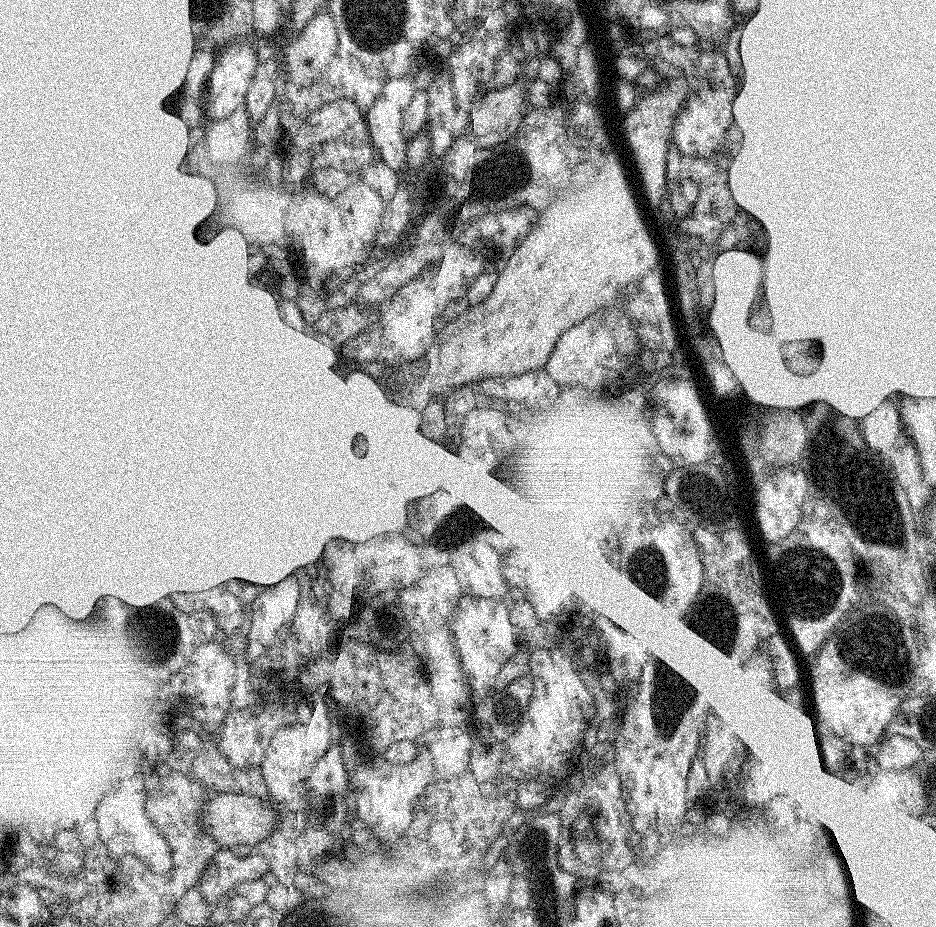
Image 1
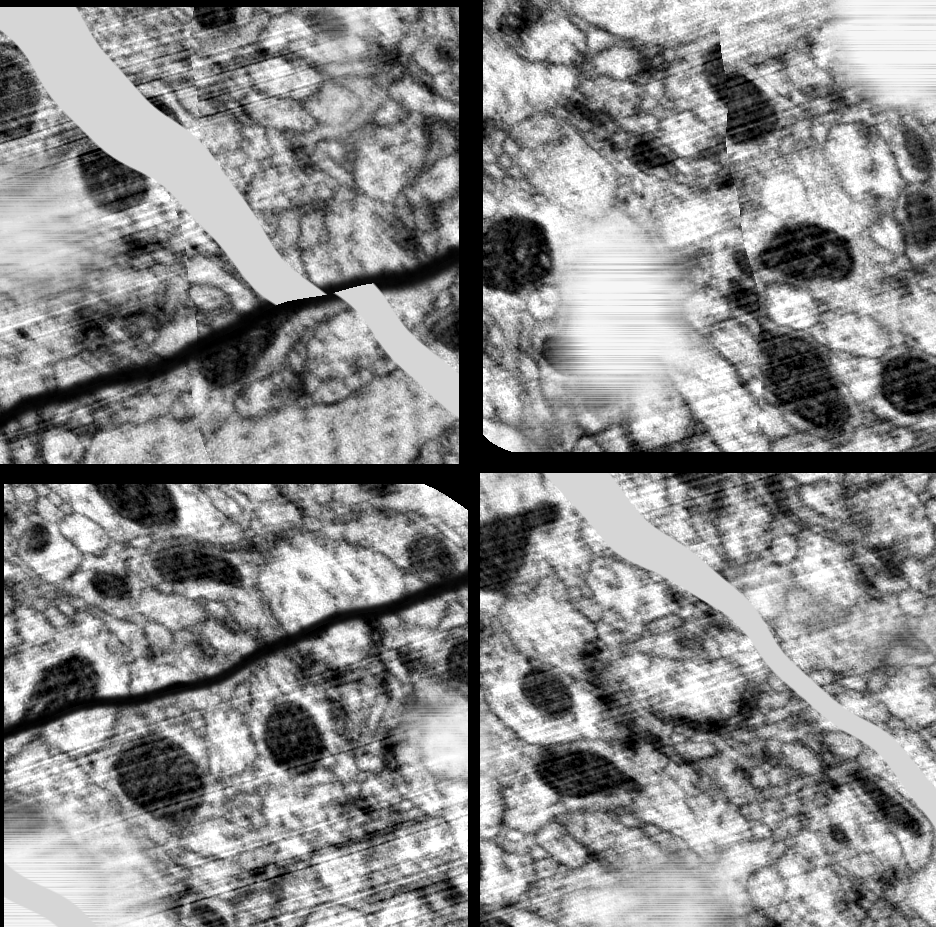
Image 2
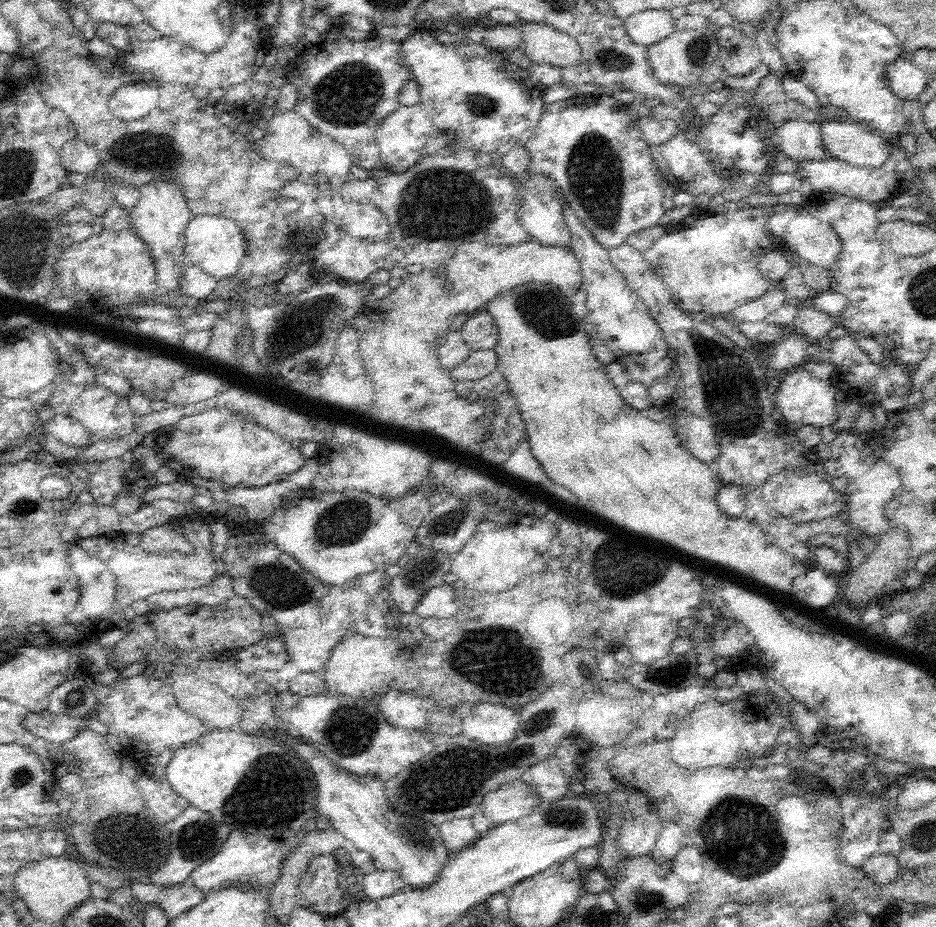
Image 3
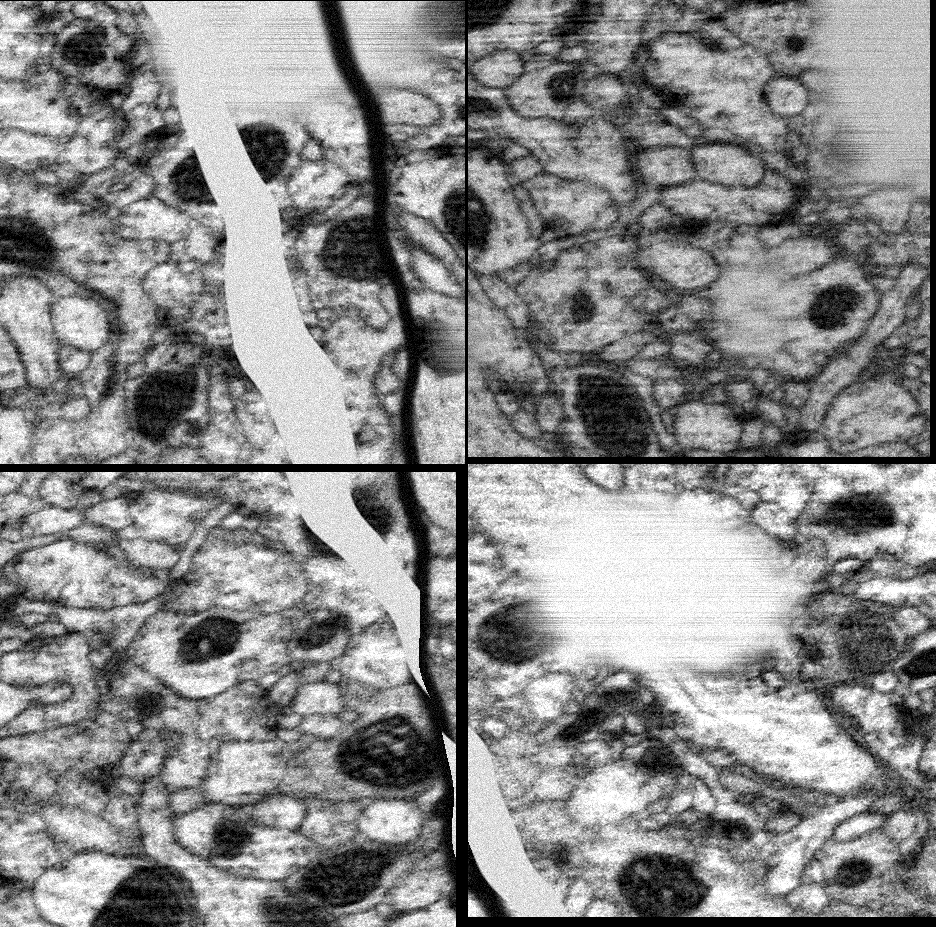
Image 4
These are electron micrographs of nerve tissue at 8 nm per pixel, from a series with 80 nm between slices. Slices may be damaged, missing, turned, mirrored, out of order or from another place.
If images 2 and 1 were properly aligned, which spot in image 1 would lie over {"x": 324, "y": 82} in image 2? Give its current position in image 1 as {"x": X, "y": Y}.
{"x": 208, "y": 127}

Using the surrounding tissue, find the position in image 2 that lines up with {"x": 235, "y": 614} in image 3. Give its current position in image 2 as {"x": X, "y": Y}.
{"x": 604, "y": 818}

